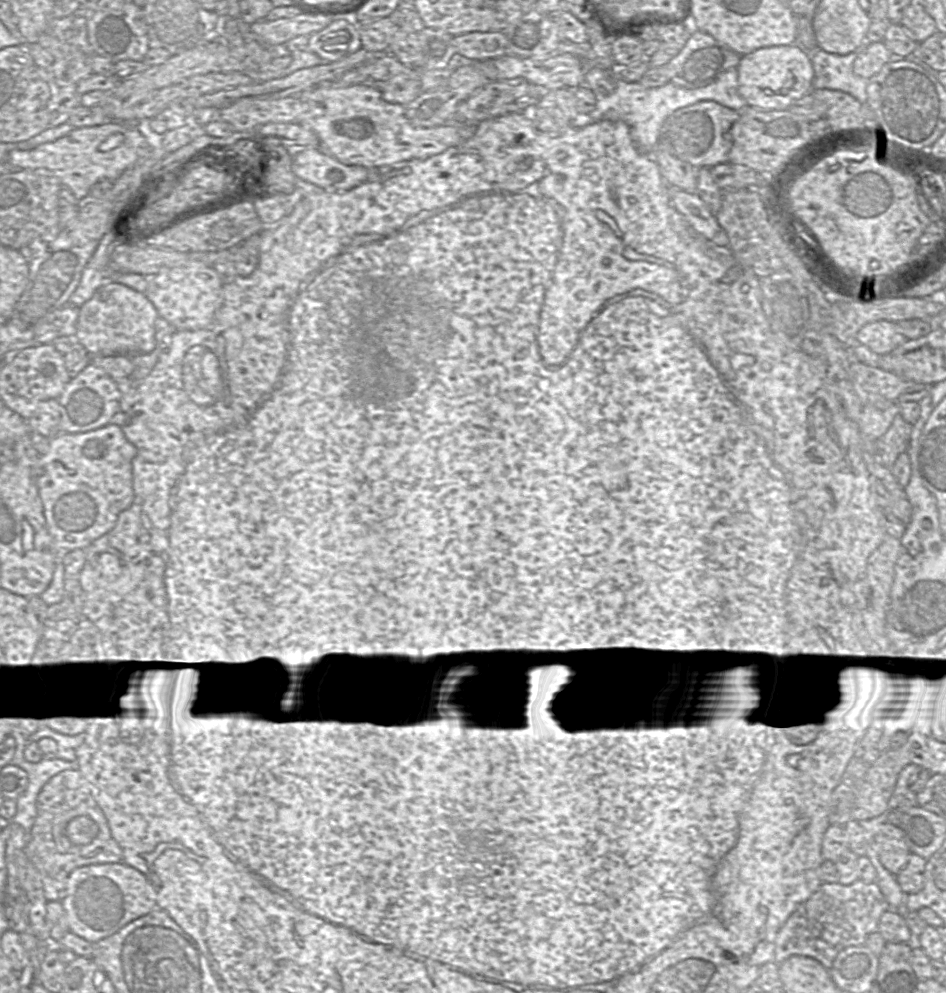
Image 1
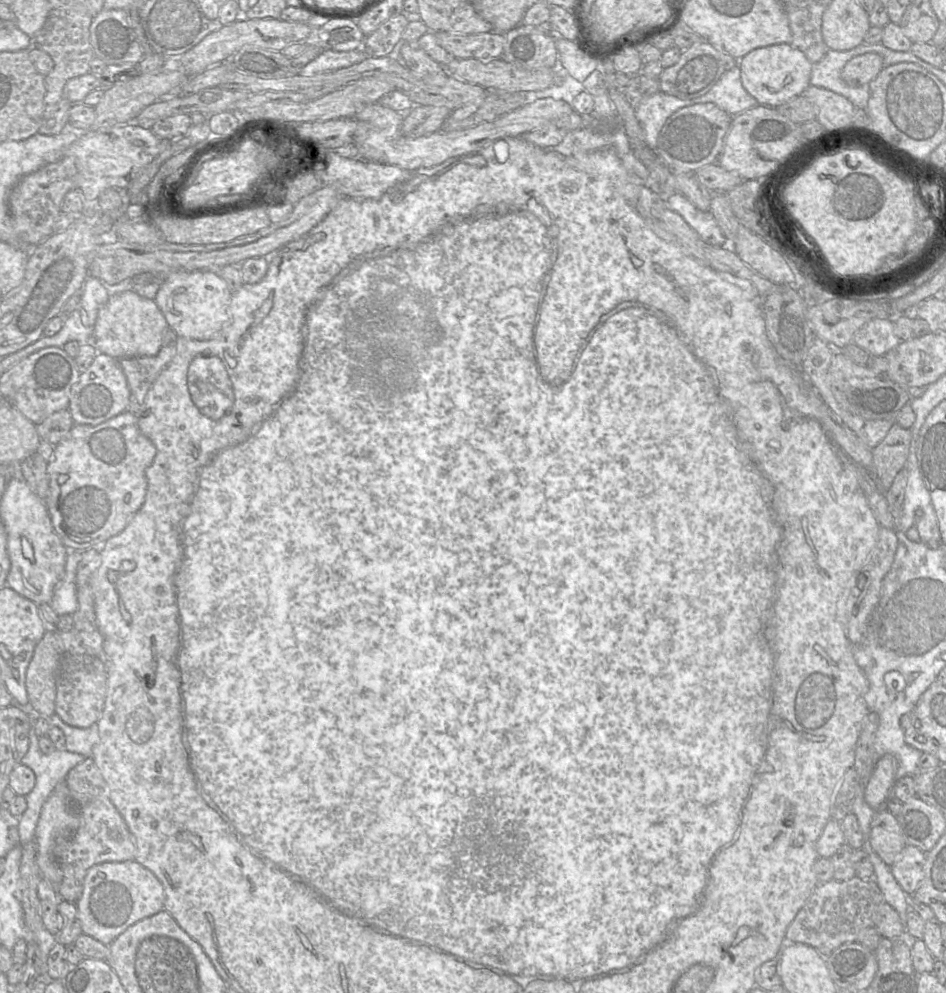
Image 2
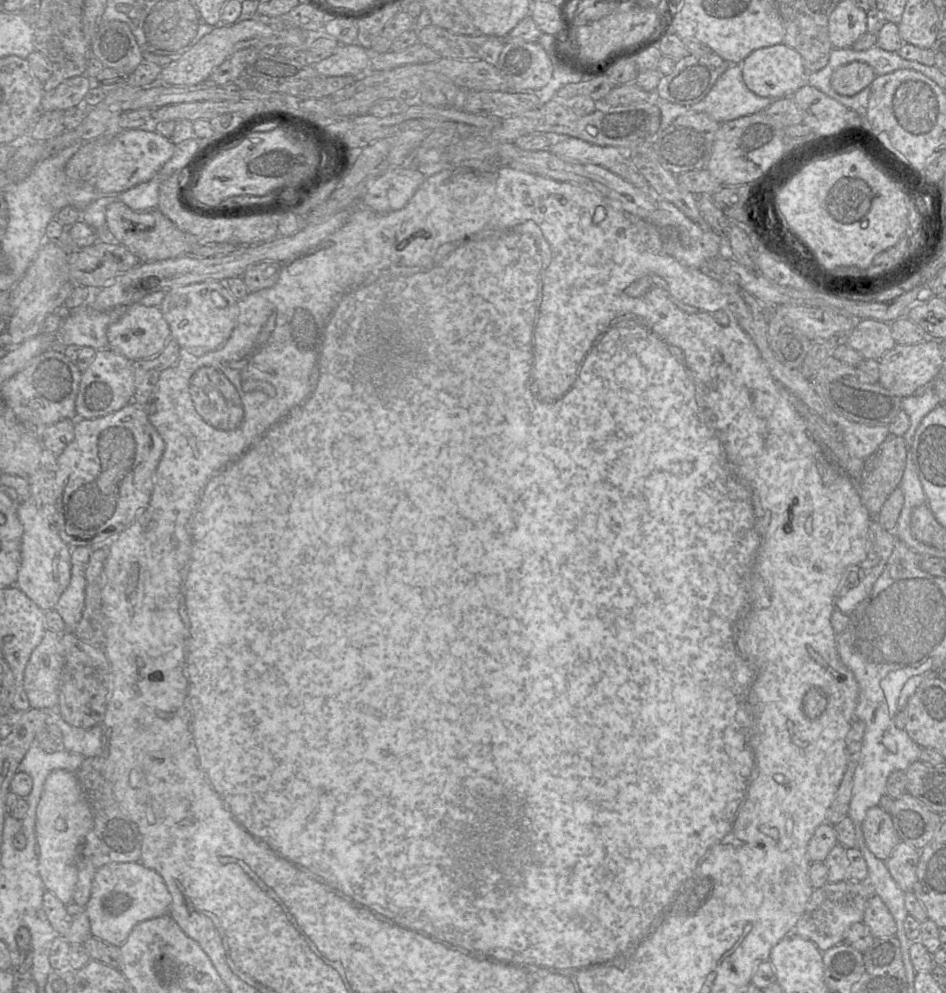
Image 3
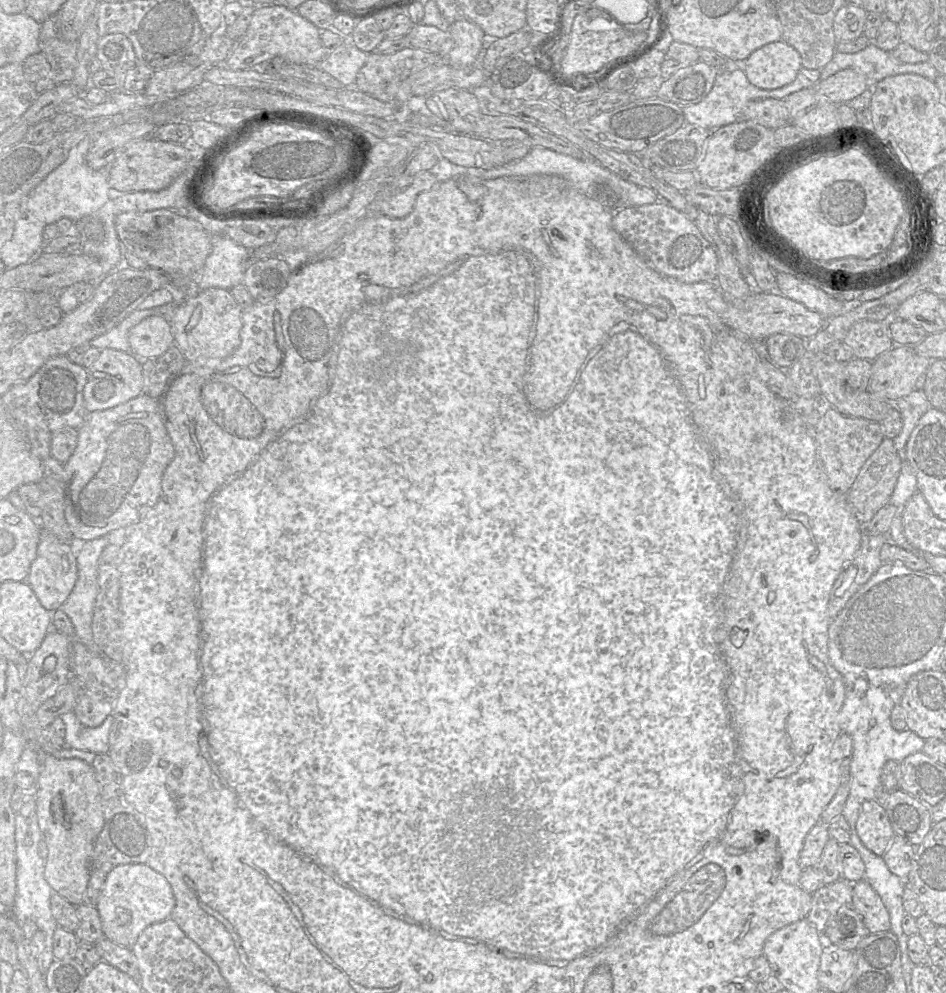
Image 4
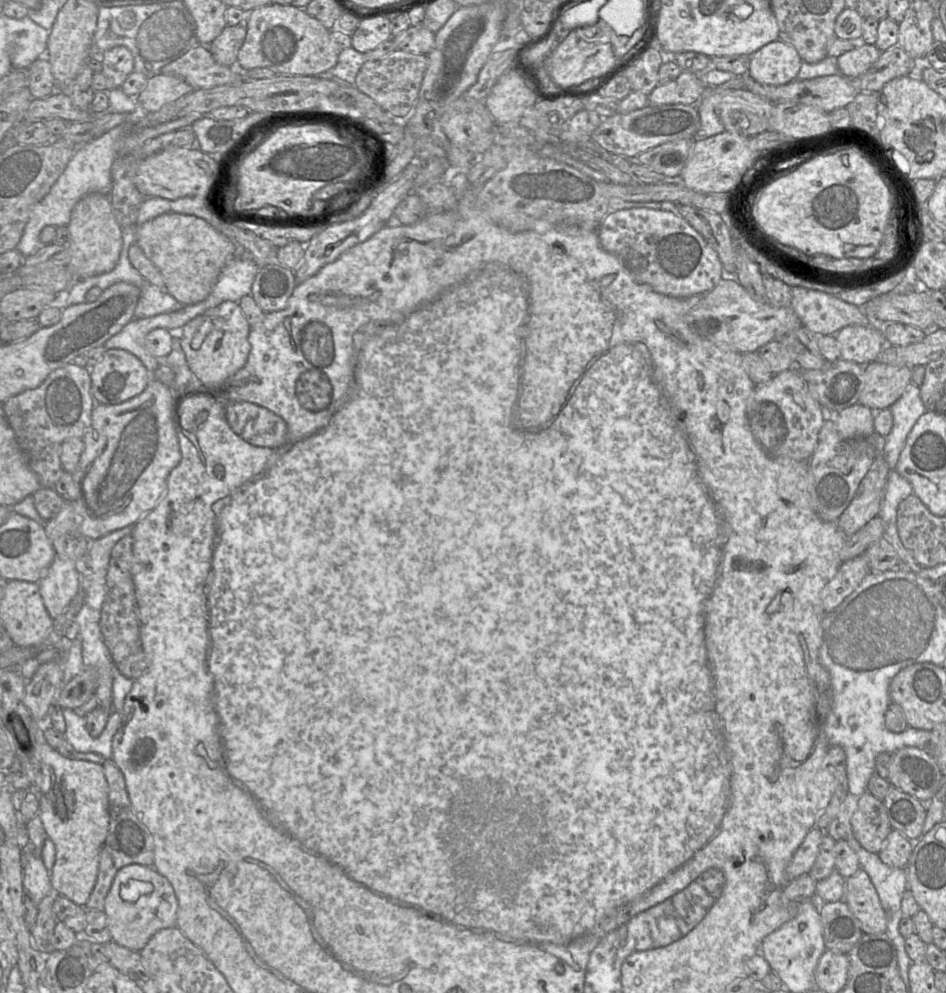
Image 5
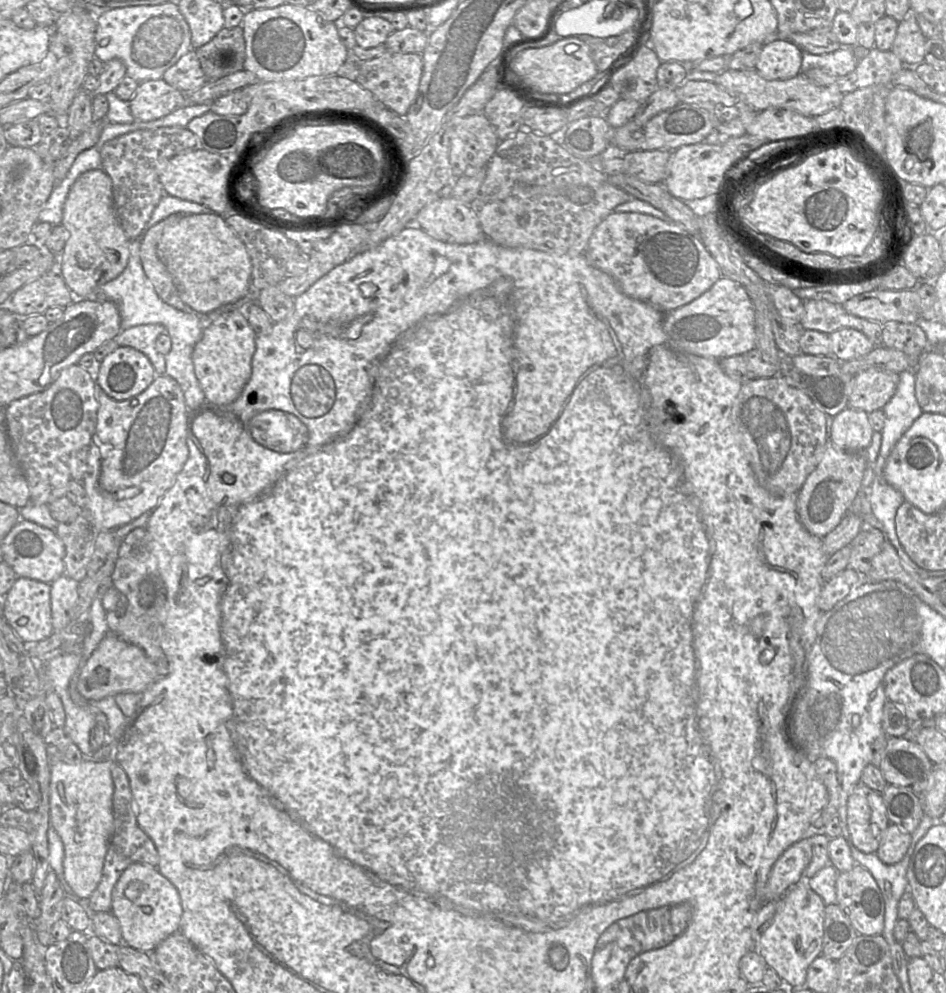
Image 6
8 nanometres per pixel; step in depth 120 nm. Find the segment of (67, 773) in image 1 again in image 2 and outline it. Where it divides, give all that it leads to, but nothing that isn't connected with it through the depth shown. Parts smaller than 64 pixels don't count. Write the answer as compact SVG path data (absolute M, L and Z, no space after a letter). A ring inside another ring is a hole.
M91 756L72 768L63 782L80 815L80 825L68 838L60 839L54 848L54 857L63 872L63 880L56 890L62 900L77 903L88 870L104 862L134 860L136 844L125 820L112 803L107 783Z

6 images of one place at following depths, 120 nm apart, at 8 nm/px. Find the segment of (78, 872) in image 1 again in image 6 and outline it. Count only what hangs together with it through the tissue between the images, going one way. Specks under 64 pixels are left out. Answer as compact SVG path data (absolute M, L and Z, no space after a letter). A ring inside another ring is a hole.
M134 863L113 889L111 913L120 923L122 944L151 953L168 936L180 932L183 908L177 888L156 867Z

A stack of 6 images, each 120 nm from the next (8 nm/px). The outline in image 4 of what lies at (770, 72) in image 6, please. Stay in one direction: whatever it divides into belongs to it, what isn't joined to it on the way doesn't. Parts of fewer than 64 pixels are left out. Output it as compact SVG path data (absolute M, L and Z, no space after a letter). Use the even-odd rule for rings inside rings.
M783 40L768 43L742 63L750 83L761 89L777 89L793 82L802 68L799 52Z

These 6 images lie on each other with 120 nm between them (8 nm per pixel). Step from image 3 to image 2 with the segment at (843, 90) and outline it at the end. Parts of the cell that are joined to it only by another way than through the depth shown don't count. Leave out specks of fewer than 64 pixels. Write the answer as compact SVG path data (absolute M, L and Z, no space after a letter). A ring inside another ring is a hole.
M878 53L860 54L845 64L841 78L851 87L859 87L873 80L883 67L883 58Z

